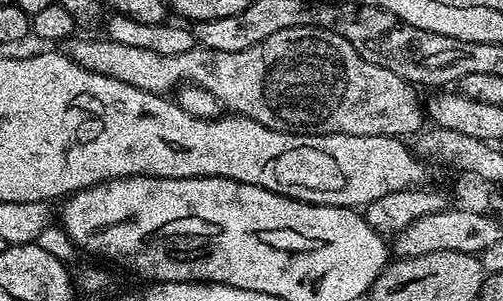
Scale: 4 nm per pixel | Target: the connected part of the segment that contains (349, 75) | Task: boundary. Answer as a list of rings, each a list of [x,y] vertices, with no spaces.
[[[316,25],[279,29],[279,33],[271,33],[271,37],[251,45],[251,49],[239,49],[239,53],[223,53],[194,45],[187,53],[164,55],[163,53],[151,53],[149,49],[133,48],[132,45],[119,45],[117,41],[111,41],[107,37],[100,38],[74,37],[68,40],[69,58],[83,65],[83,69],[91,69],[95,73],[115,77],[117,81],[135,85],[135,89],[143,89],[147,93],[156,95],[165,95],[169,93],[169,90],[172,92],[182,85],[202,87],[221,102],[226,112],[246,115],[251,121],[259,121],[259,125],[270,127],[272,131],[286,131],[288,135],[412,137],[427,123],[422,100],[420,103],[416,93],[413,92],[416,91],[414,84],[391,73],[391,69],[383,69],[383,65],[375,65],[359,57],[351,41]]]

